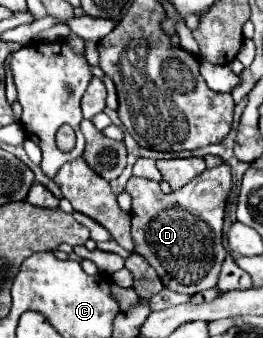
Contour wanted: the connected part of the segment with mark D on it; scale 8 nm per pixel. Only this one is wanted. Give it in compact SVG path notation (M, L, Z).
M222 163L216 169L206 169L182 189L170 191L170 195L164 195L156 181L130 177L126 193L132 197L130 215L134 251L144 255L170 291L194 295L216 287L226 257L222 247L222 223L230 187L232 175L228 163Z

